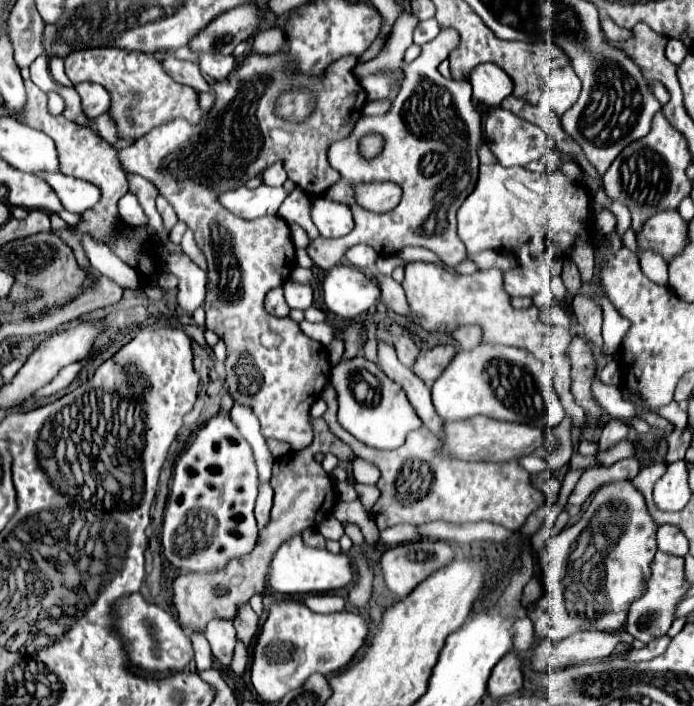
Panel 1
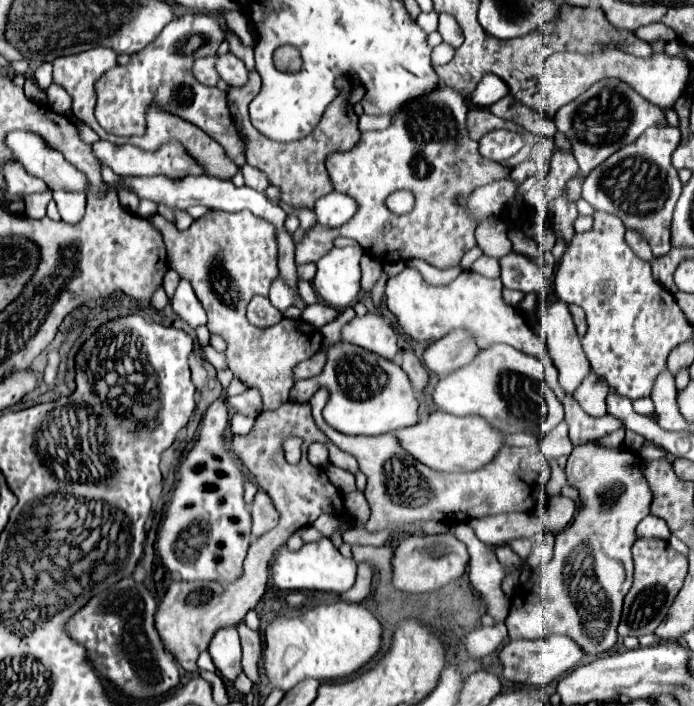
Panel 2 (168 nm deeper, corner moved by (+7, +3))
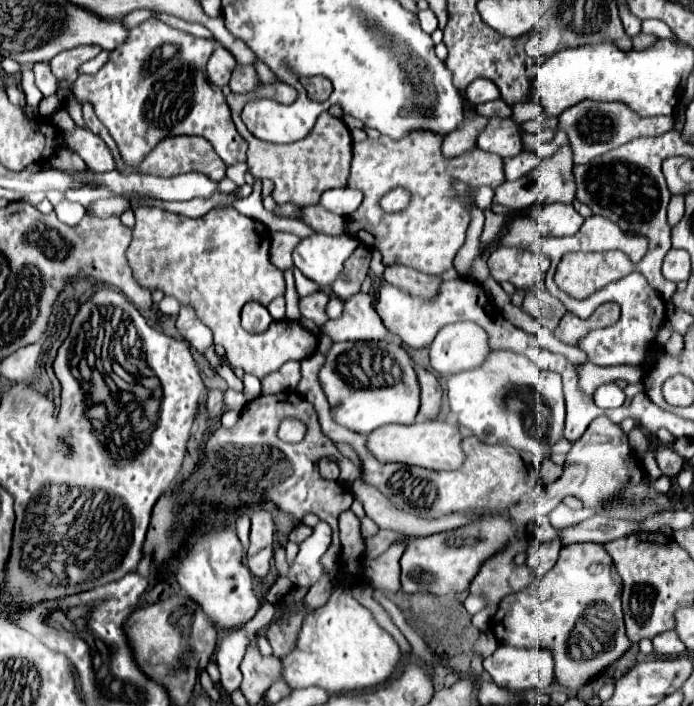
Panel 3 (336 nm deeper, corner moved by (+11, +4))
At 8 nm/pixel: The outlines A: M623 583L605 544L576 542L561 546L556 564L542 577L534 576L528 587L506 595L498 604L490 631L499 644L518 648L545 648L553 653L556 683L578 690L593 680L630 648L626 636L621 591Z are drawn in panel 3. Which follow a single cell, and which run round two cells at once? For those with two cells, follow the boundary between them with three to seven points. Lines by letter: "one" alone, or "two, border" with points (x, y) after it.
A: one

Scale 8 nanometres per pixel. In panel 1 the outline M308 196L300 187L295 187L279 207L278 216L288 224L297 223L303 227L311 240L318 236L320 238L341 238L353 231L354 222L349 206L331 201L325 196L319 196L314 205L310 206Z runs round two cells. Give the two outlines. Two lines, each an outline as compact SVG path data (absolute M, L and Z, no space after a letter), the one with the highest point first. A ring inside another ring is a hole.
M295 187L279 207L278 216L288 224L297 223L297 225L303 227L312 240L320 234L310 216L311 206L308 196L300 187Z
M319 196L310 208L310 216L319 230L320 238L341 238L353 231L350 207Z

